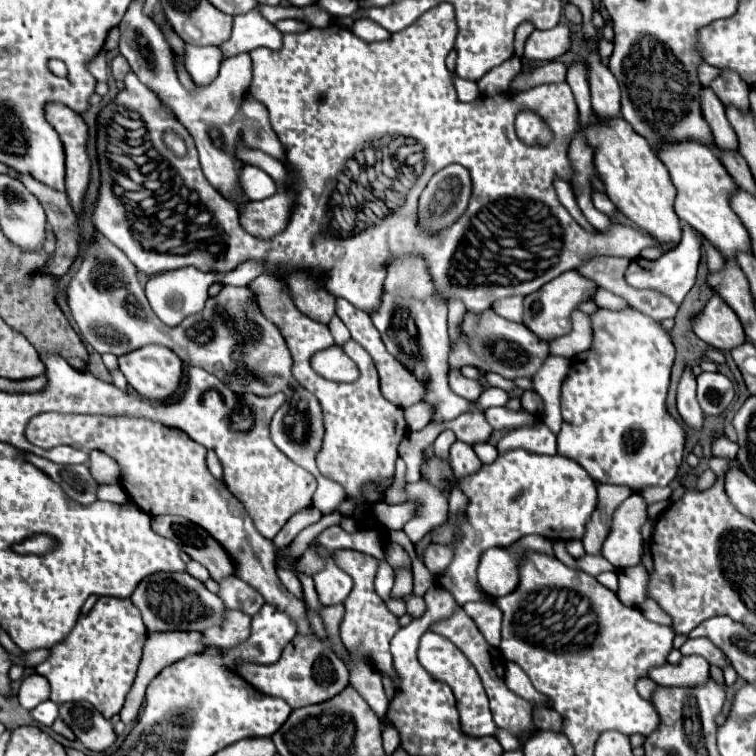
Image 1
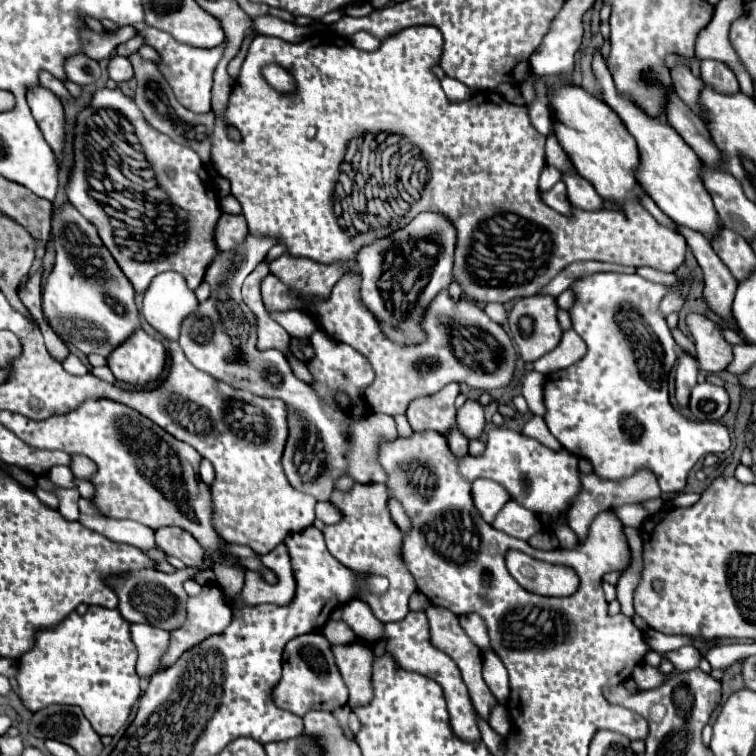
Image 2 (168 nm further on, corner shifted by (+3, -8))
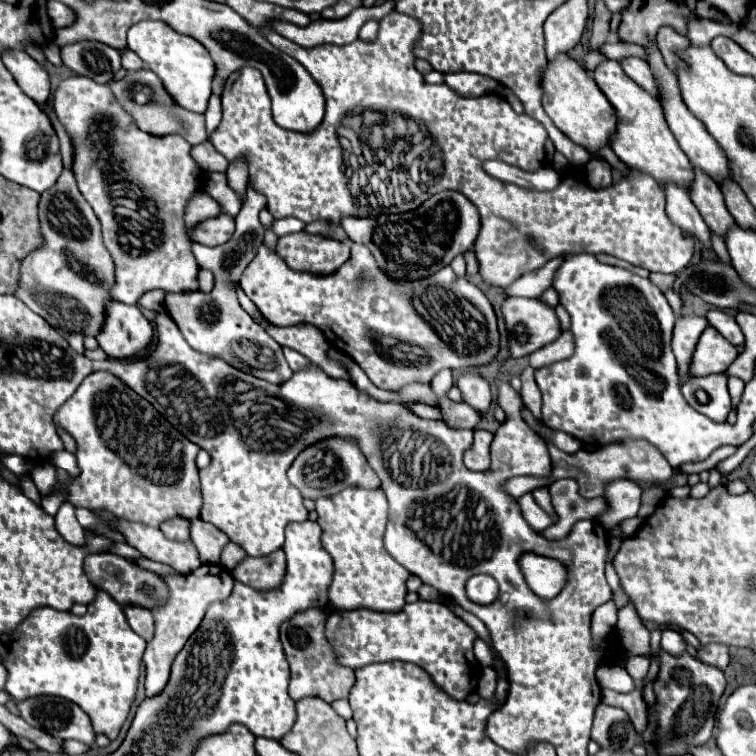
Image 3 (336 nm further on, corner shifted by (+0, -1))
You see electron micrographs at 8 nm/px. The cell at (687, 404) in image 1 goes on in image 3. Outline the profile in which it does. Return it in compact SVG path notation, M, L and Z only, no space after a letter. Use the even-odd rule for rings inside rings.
M681 316L675 324L675 330L673 330L673 352L675 352L675 358L677 358L677 364L679 364L679 376L683 380L687 380L687 366L689 366L689 360L691 360L691 354L695 350L695 346L699 340L699 336L703 334L705 328L709 328L711 324L707 322L705 316Z

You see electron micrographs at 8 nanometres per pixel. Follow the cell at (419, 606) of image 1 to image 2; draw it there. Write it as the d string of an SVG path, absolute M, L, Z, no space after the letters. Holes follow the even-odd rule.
M410 611L406 615L406 619L402 619L399 622L386 623L386 631L384 631L384 637L388 639L388 645L386 645L386 651L390 651L396 661L400 663L400 667L404 667L406 671L414 671L414 673L422 673L424 677L430 677L434 679L436 683L442 685L444 689L444 697L446 697L446 703L448 703L448 713L450 713L450 725L452 725L452 731L458 739L462 741L470 741L470 743L476 743L480 741L480 729L478 729L478 717L474 717L474 705L472 705L472 699L468 695L468 689L460 677L460 669L458 665L442 651L434 649L430 645L430 635L428 635L428 619L424 613L414 613Z

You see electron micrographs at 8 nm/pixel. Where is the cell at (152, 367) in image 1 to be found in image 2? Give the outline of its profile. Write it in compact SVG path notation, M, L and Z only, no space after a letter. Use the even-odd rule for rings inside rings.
M136 331L108 357L108 367L118 383L144 387L156 381L166 365L166 347L144 331Z

